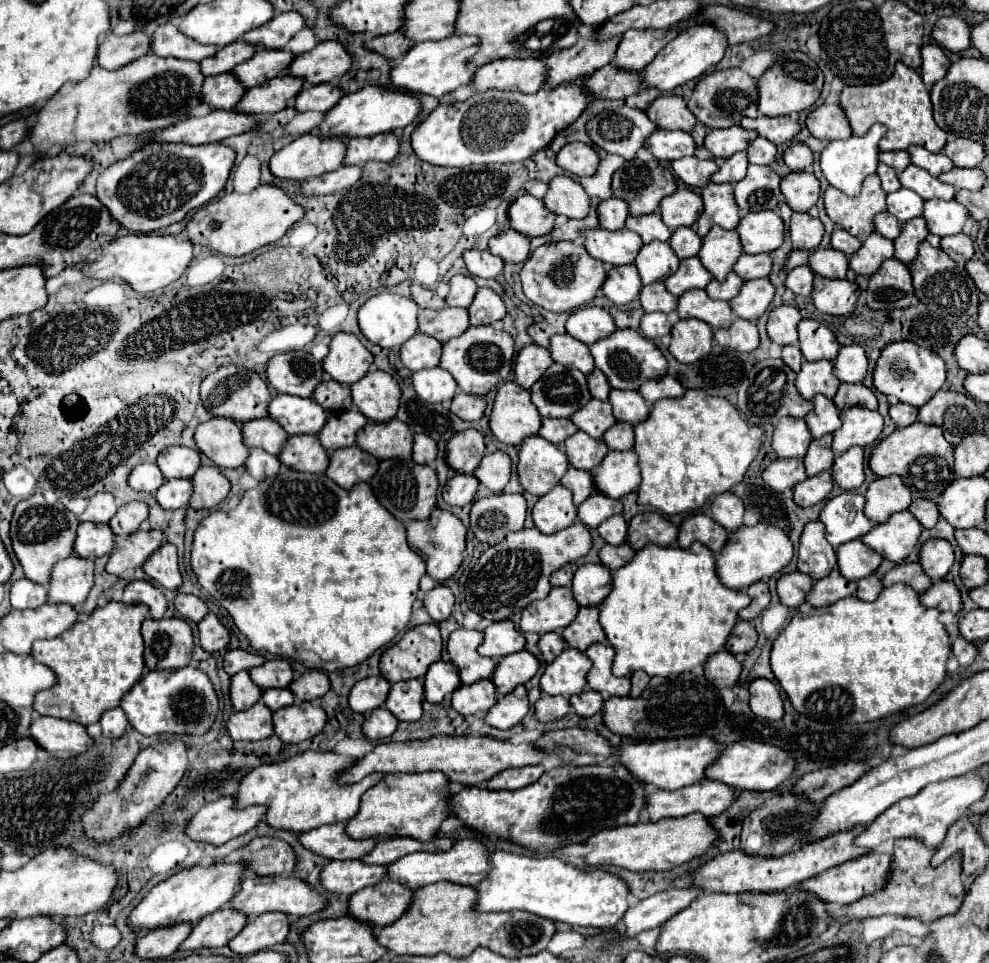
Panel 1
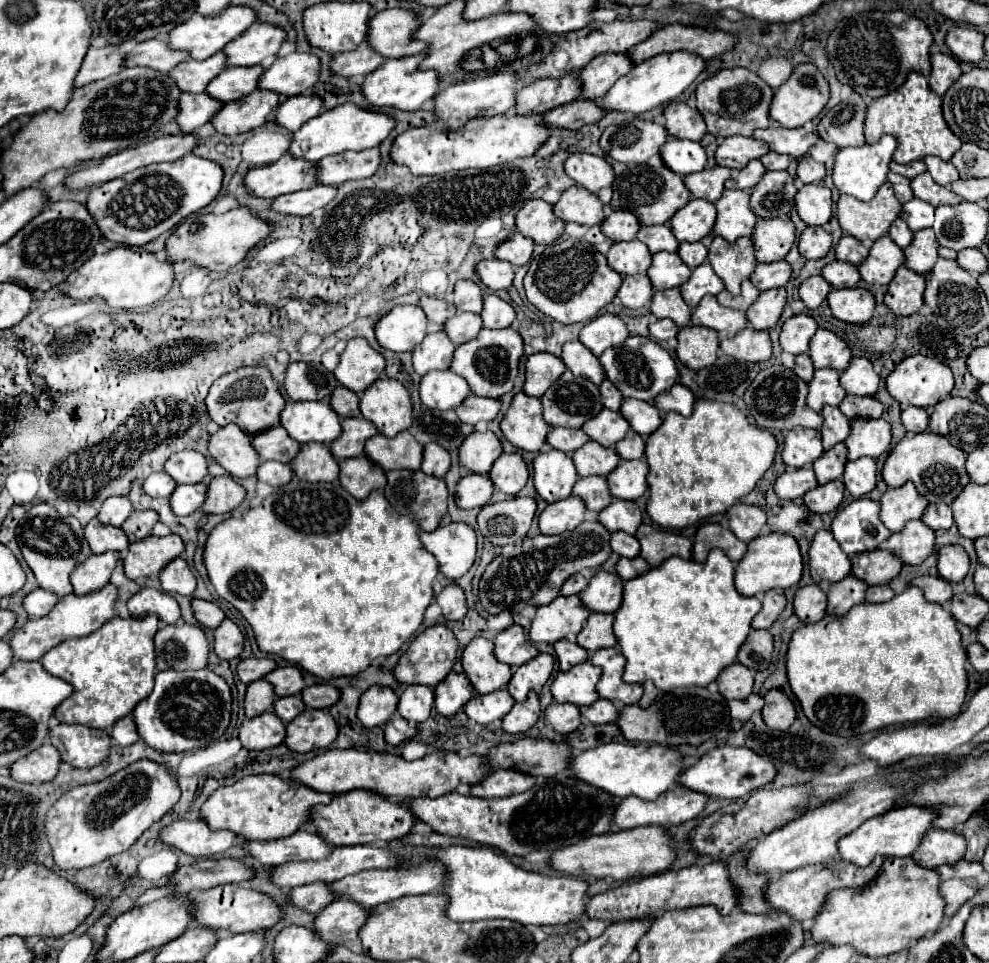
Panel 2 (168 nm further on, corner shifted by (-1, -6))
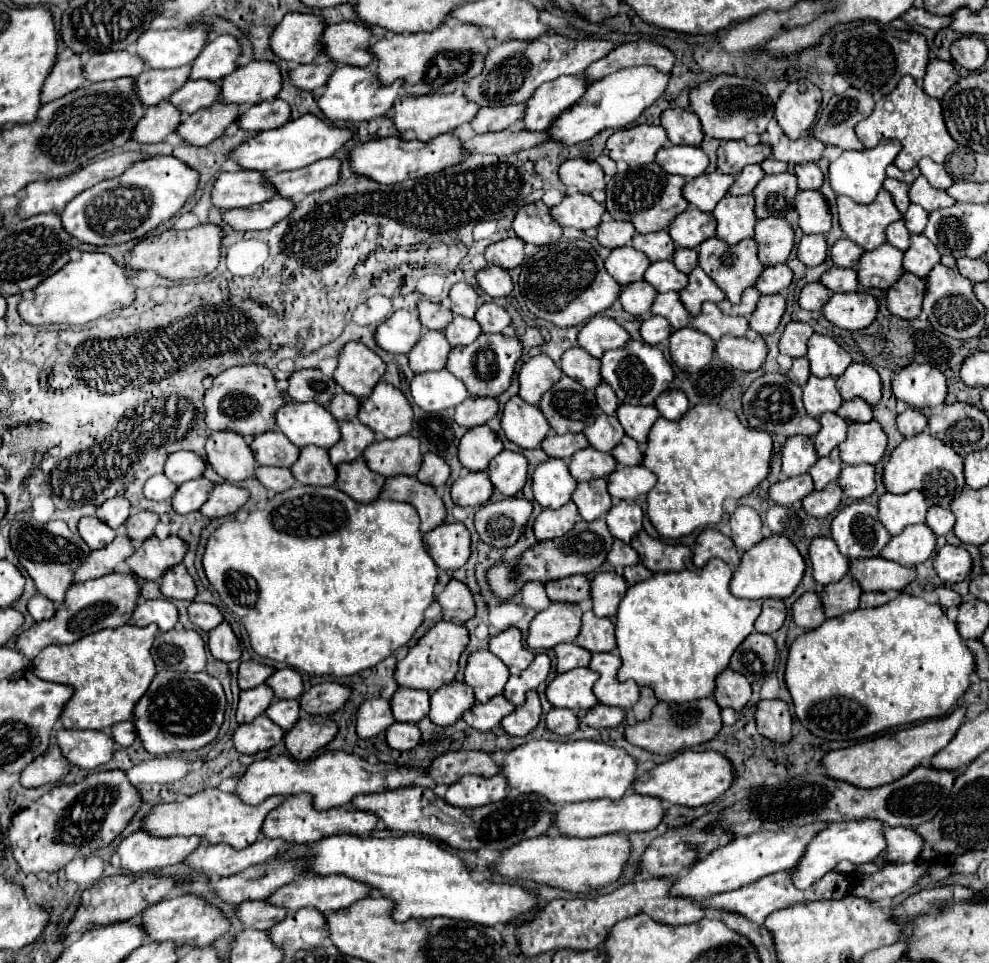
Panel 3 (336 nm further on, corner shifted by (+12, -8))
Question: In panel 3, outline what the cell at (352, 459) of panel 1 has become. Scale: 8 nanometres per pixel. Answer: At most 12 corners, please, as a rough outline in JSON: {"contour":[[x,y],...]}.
{"contour":[[362,458],[338,466],[336,486],[356,502],[376,500],[386,478]]}

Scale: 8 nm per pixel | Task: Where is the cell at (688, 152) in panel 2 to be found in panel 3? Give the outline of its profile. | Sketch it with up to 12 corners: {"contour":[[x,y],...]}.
{"contour":[[664,146],[656,162],[668,174],[696,178],[710,160],[698,146]]}

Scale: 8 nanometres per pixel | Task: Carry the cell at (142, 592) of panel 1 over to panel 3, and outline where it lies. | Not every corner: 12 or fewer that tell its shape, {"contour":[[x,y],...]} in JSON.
{"contour":[[166,598],[144,600],[132,620],[168,632],[178,622],[178,610]]}

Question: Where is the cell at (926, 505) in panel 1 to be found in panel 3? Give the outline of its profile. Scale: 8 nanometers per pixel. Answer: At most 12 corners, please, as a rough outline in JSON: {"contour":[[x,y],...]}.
{"contour":[[932,506],[926,524],[942,536],[954,528],[950,508]]}

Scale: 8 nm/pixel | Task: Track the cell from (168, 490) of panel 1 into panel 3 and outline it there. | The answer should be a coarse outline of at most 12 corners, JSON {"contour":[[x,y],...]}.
{"contour":[[204,476],[180,484],[172,498],[178,514],[196,512],[214,482]]}

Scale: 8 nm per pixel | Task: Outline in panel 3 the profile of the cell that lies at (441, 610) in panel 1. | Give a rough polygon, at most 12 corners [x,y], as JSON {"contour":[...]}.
{"contour":[[460,580],[436,596],[444,616],[466,622],[476,614],[474,596]]}

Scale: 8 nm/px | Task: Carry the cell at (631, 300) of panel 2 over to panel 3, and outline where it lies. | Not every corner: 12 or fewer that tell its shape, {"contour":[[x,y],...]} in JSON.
{"contour":[[646,280],[622,288],[628,314],[650,312],[658,292]]}

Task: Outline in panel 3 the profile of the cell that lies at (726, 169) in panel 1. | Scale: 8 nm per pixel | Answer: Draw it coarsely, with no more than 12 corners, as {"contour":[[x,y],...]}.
{"contour":[[746,166],[730,188],[730,194],[752,194],[764,170]]}

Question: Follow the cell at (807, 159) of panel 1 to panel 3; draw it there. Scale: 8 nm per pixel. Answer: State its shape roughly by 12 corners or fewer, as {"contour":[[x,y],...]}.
{"contour":[[814,162],[796,166],[800,190],[820,190],[824,174]]}

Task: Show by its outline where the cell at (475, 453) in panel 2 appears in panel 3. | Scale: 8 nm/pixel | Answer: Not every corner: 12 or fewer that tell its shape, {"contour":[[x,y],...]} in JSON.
{"contour":[[484,424],[470,428],[458,458],[470,472],[486,470],[502,440]]}

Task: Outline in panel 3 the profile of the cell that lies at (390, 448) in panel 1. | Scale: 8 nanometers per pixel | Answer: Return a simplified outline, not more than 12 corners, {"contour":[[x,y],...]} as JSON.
{"contour":[[380,438],[364,450],[368,468],[392,478],[416,476],[420,440]]}

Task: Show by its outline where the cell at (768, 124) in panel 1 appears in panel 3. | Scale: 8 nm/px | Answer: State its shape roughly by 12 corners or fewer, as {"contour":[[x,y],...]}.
{"contour":[[812,134],[780,136],[772,156],[782,162],[818,162],[826,148]]}

